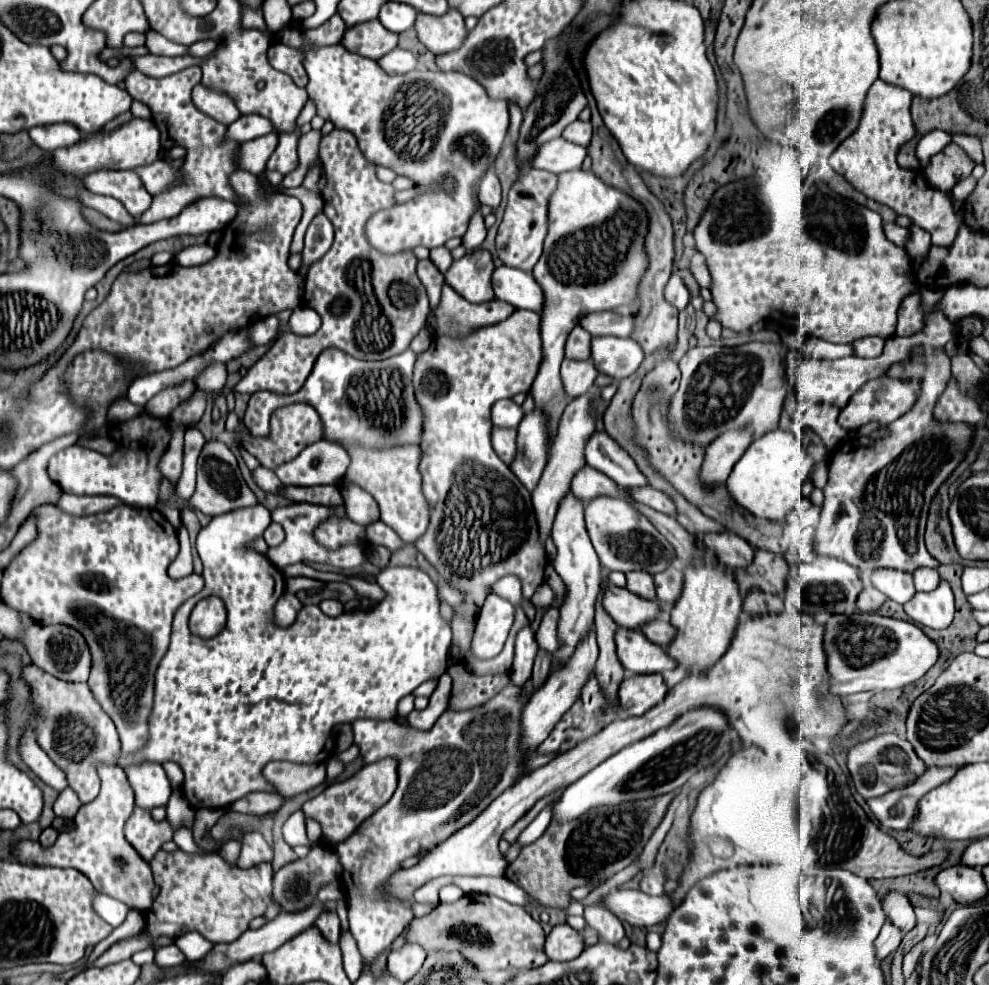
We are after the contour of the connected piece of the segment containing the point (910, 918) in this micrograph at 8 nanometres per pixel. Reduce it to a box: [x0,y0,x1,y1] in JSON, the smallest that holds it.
[882,892,916,932]

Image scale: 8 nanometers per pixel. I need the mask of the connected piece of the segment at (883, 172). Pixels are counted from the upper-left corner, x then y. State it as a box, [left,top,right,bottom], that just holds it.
[830,80,962,244]

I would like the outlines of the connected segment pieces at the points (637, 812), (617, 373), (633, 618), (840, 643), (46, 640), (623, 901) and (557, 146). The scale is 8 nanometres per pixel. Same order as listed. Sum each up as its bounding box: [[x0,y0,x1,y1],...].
[[504,794,674,910],[590,336,644,380],[602,584,660,628],[824,614,940,696],[16,624,90,682],[602,890,674,928],[530,138,586,174]]

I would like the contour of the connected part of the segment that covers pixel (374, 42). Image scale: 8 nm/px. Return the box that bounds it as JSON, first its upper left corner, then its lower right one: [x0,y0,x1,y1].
[342,20,398,58]

